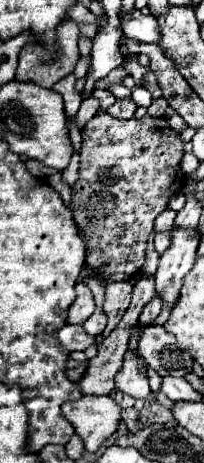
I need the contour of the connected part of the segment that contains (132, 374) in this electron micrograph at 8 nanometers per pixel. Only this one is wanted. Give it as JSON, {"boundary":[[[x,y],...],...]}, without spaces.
{"boundary":[[[135,350],[125,352],[123,368],[115,376],[115,384],[121,392],[133,398],[145,398],[151,394],[149,378],[147,378],[147,364],[141,360],[141,356]]]}

